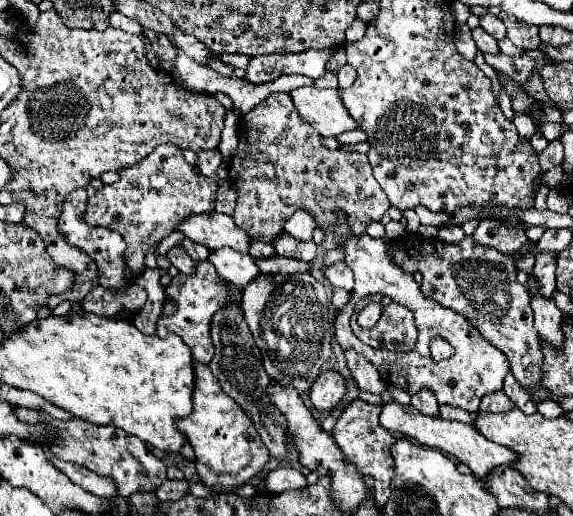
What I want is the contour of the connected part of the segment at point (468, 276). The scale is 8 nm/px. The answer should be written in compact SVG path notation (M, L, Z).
M407 234L403 238L397 238L399 250L397 250L397 260L405 264L405 270L421 272L423 274L423 294L433 298L445 308L451 308L457 314L463 314L483 336L497 348L501 348L509 362L511 362L511 374L523 384L525 392L531 396L531 400L549 400L551 390L543 386L543 350L541 350L541 340L537 332L533 332L533 310L531 310L531 296L525 286L521 286L515 278L515 260L507 254L501 254L493 248L485 248L479 244L473 244L473 240L463 238L457 244L447 244L441 240L425 240L417 234Z

